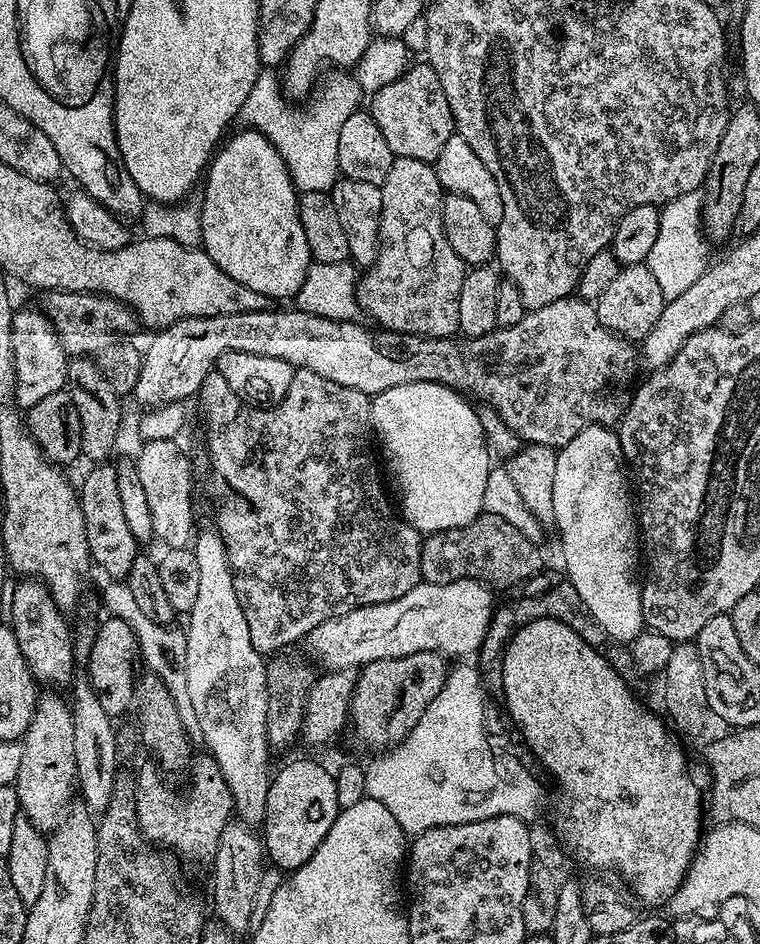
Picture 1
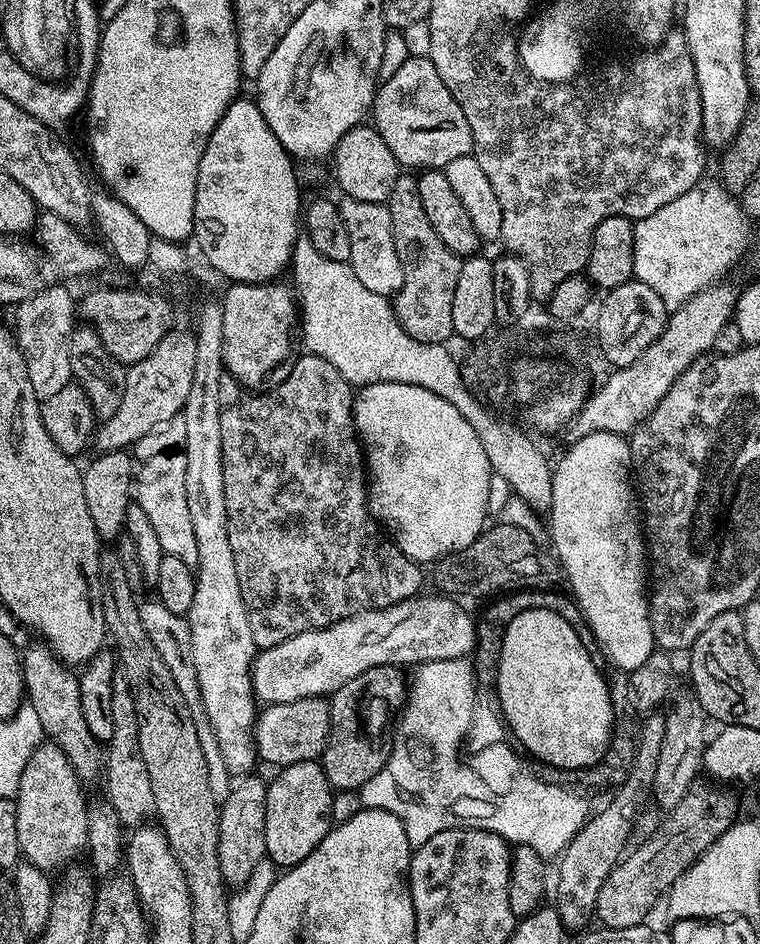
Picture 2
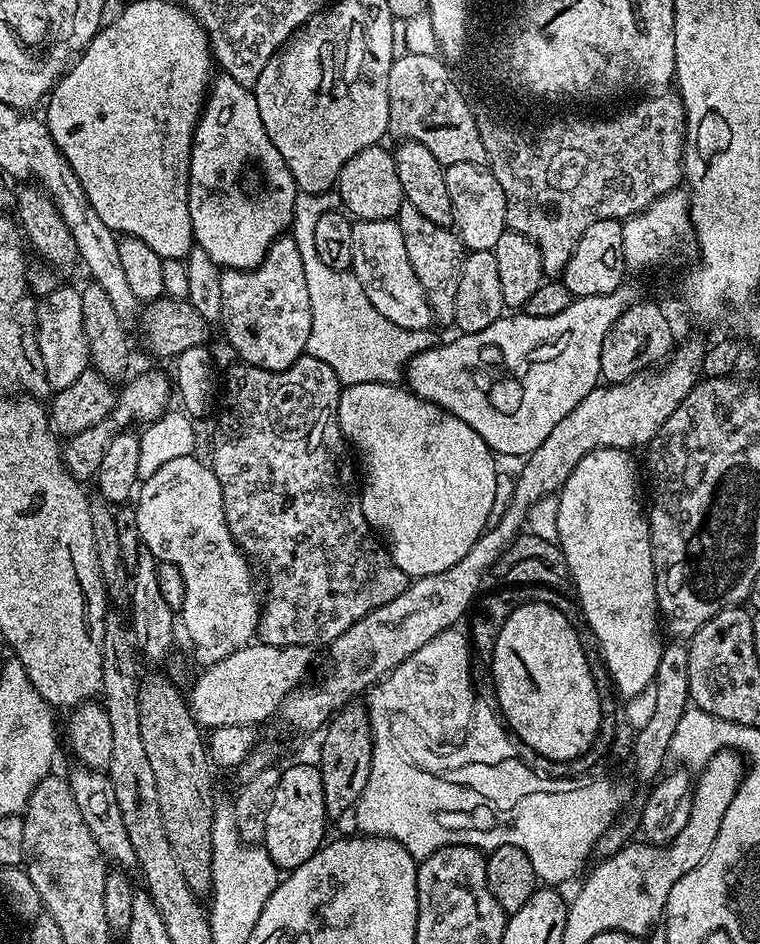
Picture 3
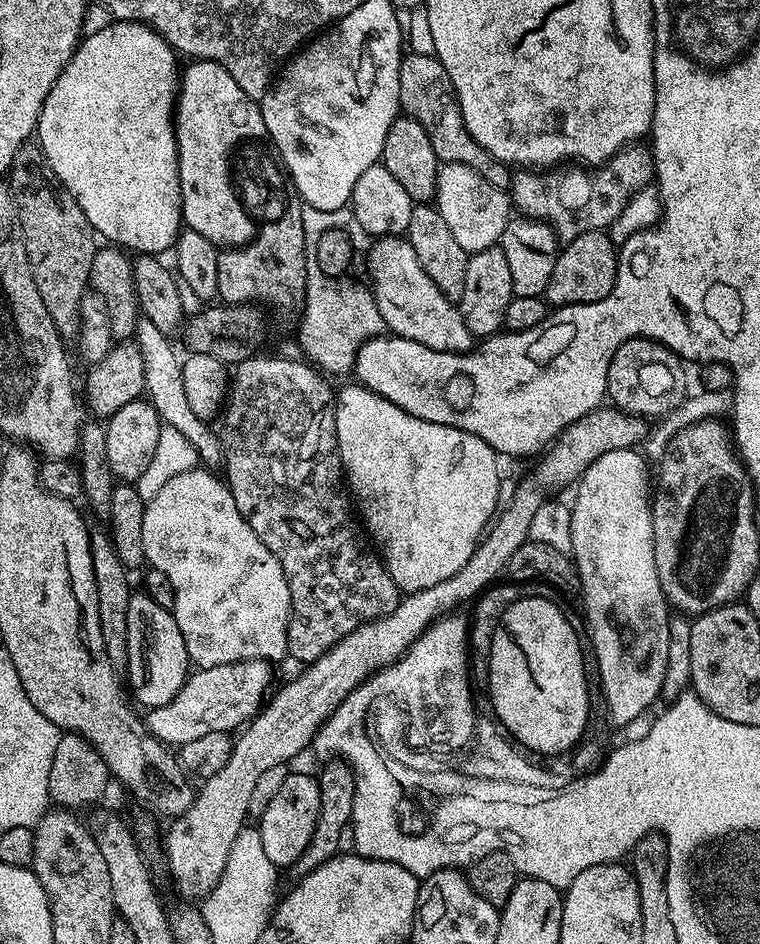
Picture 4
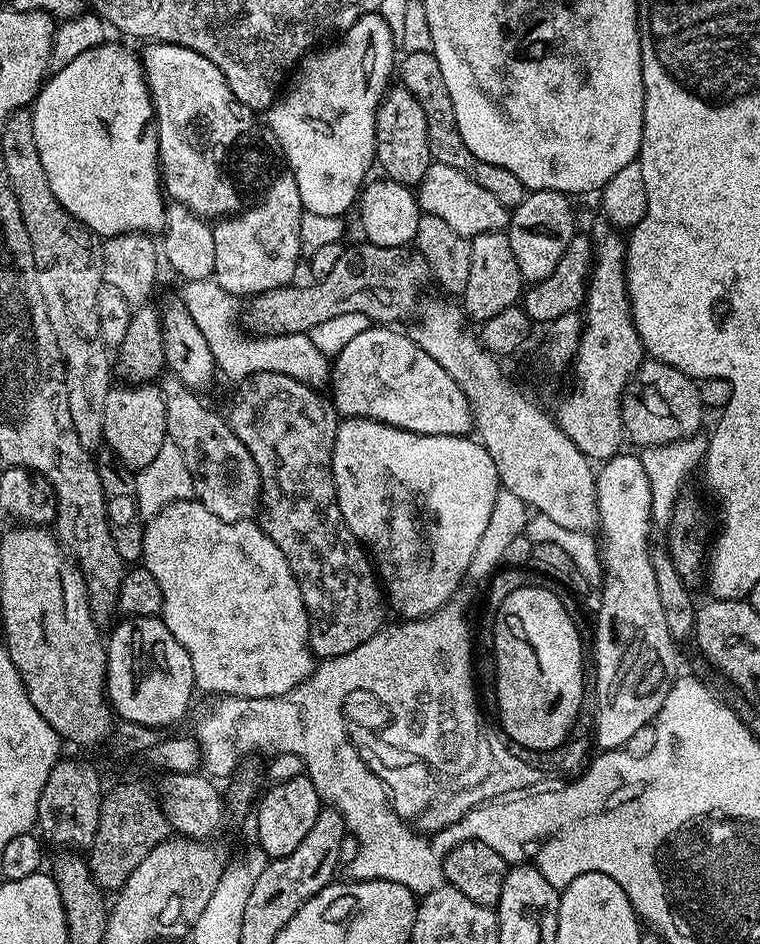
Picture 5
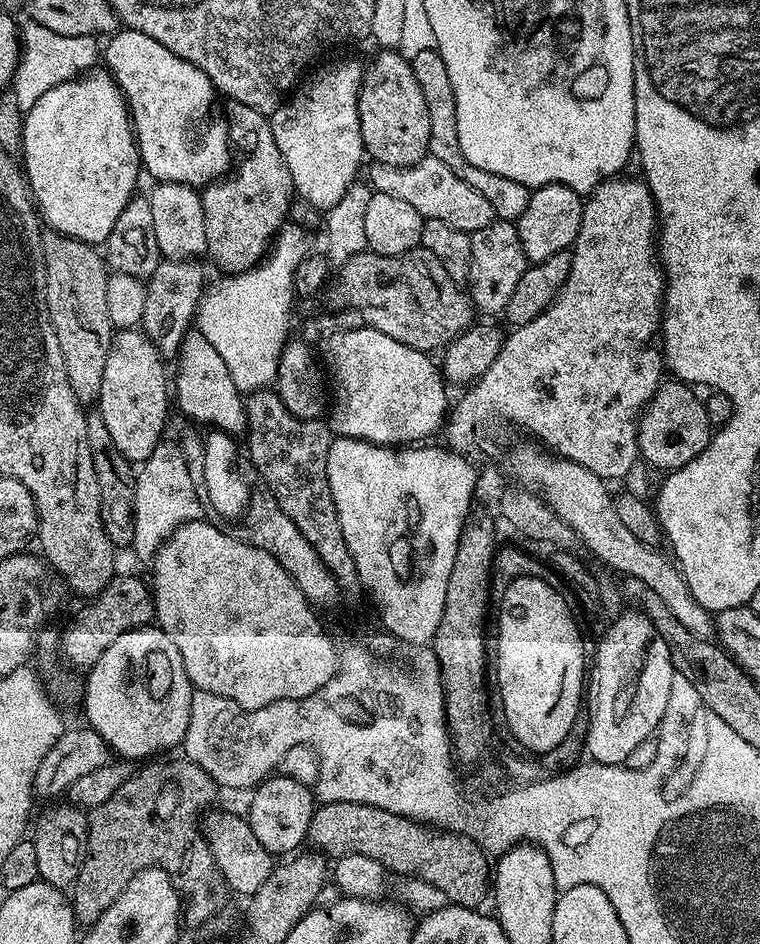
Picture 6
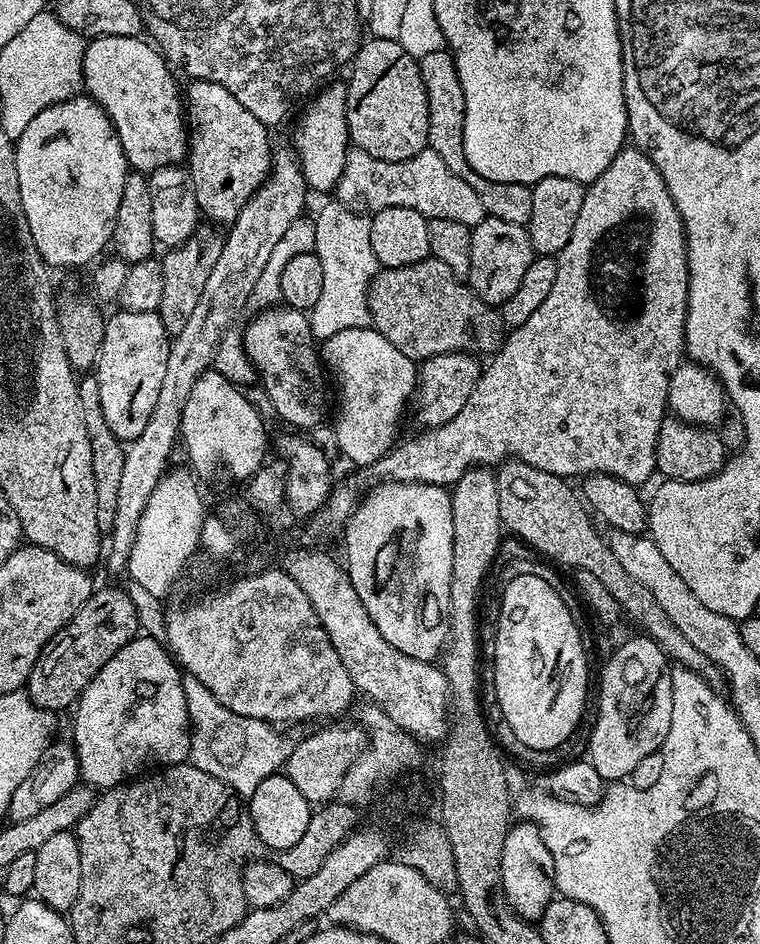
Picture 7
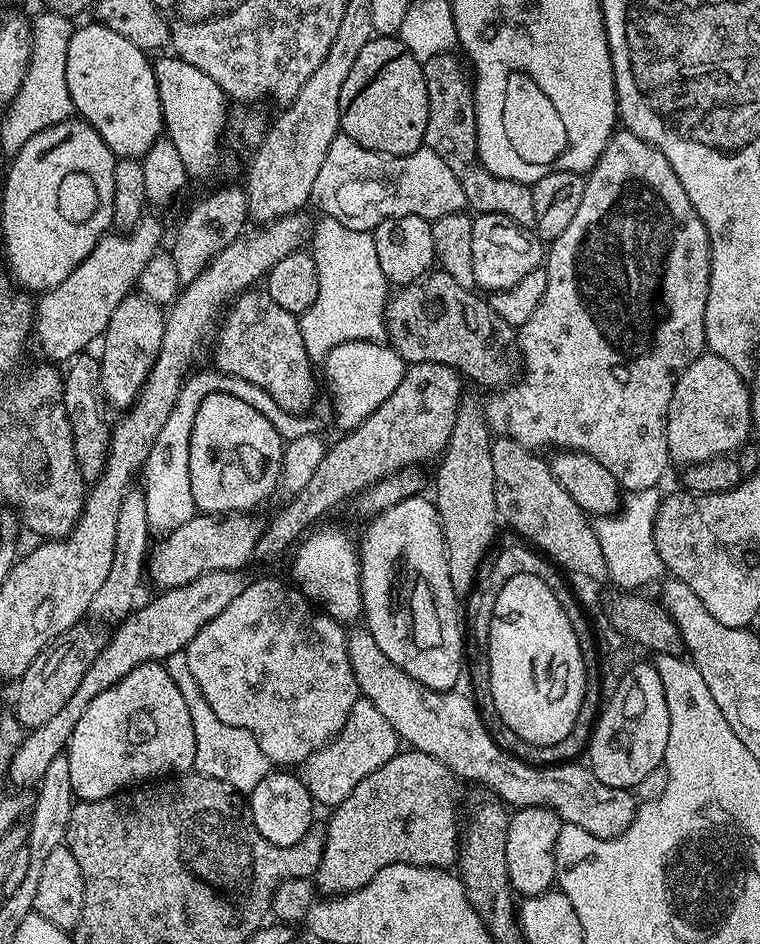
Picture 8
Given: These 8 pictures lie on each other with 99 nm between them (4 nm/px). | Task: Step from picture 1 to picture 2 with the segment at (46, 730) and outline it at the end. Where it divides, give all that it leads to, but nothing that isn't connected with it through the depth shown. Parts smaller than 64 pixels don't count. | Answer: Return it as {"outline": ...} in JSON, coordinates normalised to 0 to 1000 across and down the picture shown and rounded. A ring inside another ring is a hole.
{"outline":[[[54,786],[45,794],[18,844],[24,867],[26,906],[33,912],[64,926],[84,919],[116,896],[116,853],[108,828],[100,822],[92,803],[75,788]]]}

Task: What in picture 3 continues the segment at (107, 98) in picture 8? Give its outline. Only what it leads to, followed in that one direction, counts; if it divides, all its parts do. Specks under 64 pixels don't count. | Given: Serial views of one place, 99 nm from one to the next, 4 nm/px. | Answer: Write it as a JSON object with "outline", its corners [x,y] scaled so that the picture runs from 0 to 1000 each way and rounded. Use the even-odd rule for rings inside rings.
{"outline":[[[286,79],[278,86],[263,126],[258,128],[250,163],[247,221],[257,262],[271,265],[271,269],[276,269],[276,273],[291,285],[338,284],[358,257],[380,245],[391,202],[389,190],[387,184],[382,184],[382,176],[376,176],[376,167],[366,163],[366,155],[355,150],[350,133],[345,133],[345,121],[339,121],[336,96],[308,87],[308,83]],[[342,182],[347,182],[347,199],[353,199],[353,203],[341,203],[339,196],[332,195]]]}

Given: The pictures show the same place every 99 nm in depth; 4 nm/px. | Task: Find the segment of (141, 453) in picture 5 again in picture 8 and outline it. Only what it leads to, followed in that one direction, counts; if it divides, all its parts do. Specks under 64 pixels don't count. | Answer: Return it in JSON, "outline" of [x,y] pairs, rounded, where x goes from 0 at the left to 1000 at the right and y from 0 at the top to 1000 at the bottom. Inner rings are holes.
{"outline":[[[170,311],[155,320],[155,328],[145,333],[145,341],[139,345],[134,363],[137,374],[130,374],[133,388],[134,419],[143,428],[157,434],[167,434],[178,428],[203,383],[208,379],[208,371],[213,367],[213,350],[218,331],[214,325],[197,316],[183,311]]]}

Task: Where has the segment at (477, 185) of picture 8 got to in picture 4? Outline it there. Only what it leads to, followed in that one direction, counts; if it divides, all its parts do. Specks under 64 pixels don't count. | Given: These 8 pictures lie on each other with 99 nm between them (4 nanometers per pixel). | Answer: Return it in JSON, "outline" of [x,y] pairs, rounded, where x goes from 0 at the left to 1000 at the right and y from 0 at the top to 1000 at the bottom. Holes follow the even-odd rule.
{"outline":[[[541,56],[528,63],[526,113],[530,122],[550,129],[550,133],[555,133],[555,138],[561,138],[561,142],[566,142],[566,155],[571,155],[571,163],[580,172],[618,176],[624,180],[629,180],[629,184],[634,184],[634,189],[639,189],[639,193],[661,200],[667,200],[672,196],[675,183],[671,181],[670,175],[662,174],[661,171],[650,168],[643,161],[634,159],[634,155],[629,155],[629,150],[624,150],[618,138],[613,138],[613,129],[608,125],[608,117],[600,103],[600,96],[592,87],[592,78],[587,78],[582,66],[574,63],[572,58]]]}

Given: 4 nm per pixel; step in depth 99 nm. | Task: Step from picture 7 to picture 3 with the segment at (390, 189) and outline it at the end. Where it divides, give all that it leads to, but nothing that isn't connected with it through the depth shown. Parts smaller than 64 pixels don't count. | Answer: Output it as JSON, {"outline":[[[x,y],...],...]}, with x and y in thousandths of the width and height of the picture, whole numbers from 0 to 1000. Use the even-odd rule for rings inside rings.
{"outline":[[[603,172],[586,177],[587,201],[592,201],[595,231],[599,245],[616,267],[645,267],[661,252],[668,236],[666,235],[666,206],[655,197],[647,179],[636,174]]]}

